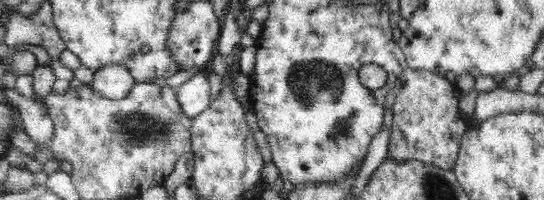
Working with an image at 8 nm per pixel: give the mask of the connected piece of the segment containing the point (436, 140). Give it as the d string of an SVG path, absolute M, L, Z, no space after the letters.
M408 67L399 75L394 95L393 126L386 158L396 162L418 160L441 170L453 170L459 156L460 139L467 131L461 119L461 93L456 85L444 75Z

